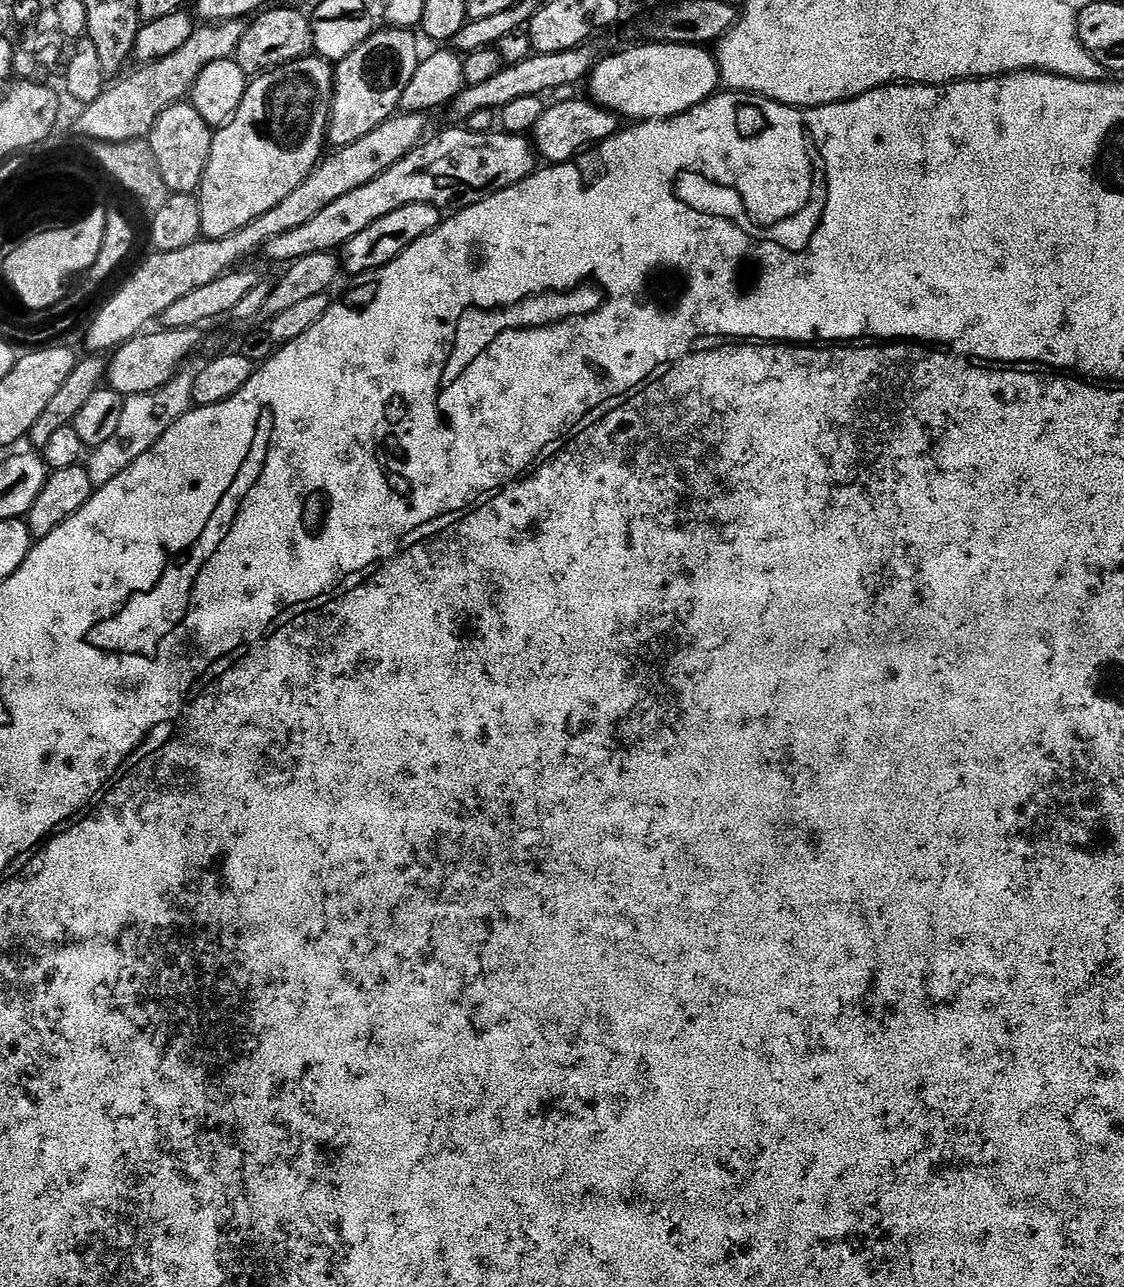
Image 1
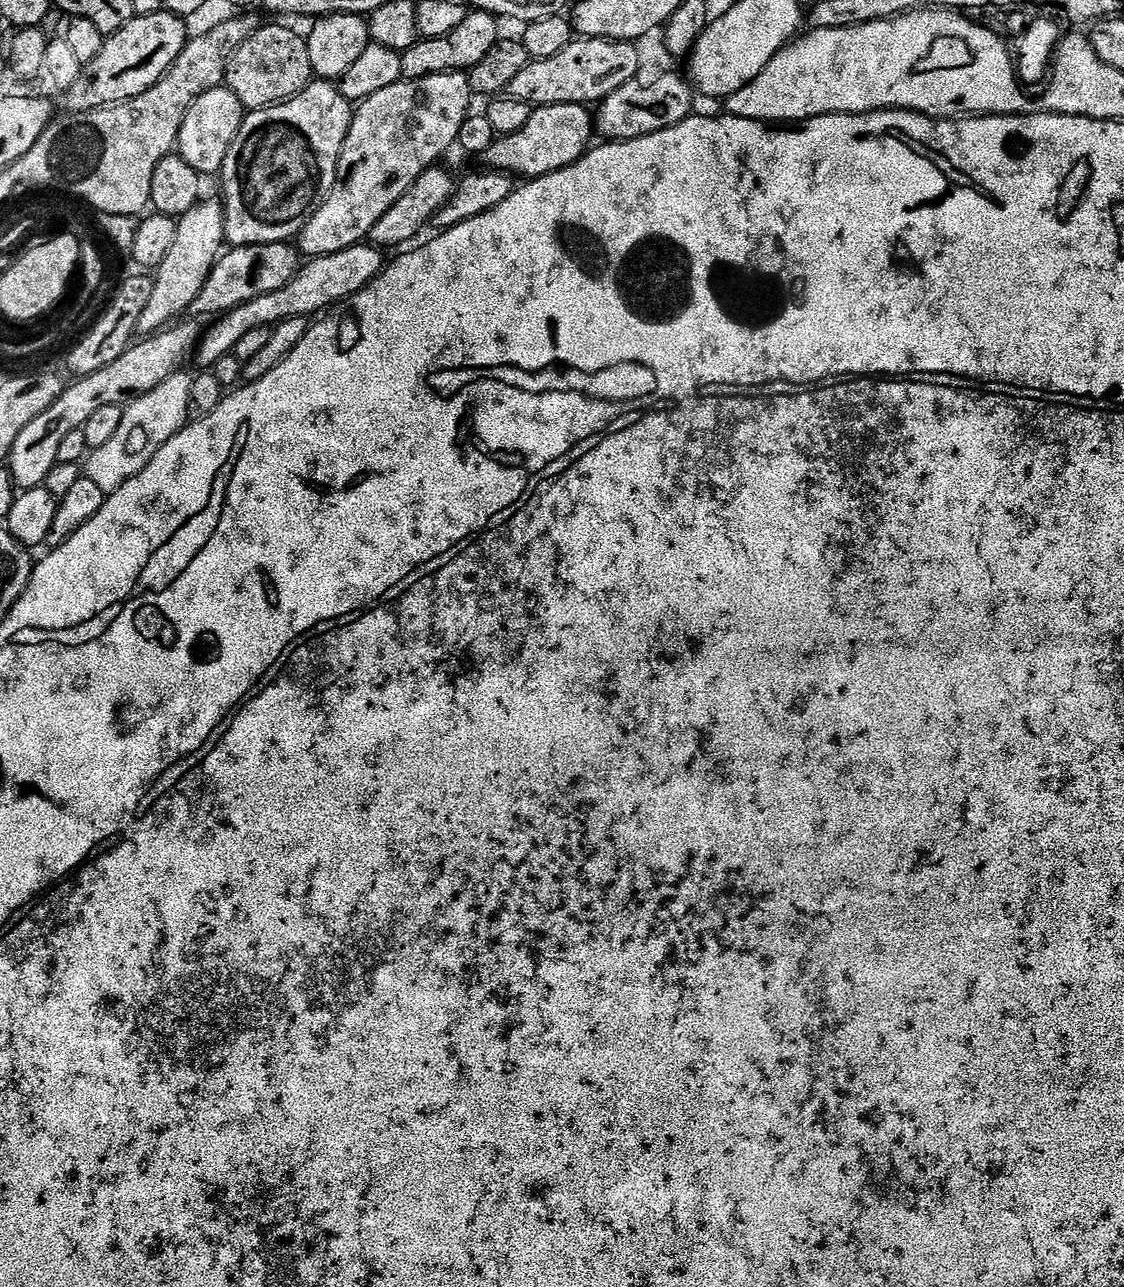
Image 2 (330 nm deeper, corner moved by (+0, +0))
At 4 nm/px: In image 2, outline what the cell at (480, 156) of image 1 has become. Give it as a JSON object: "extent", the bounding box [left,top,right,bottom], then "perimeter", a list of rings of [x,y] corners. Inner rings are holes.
{"extent":[482,104,594,178],"perimeter":[[[559,104],[536,108],[530,114],[530,122],[526,122],[522,130],[496,138],[482,155],[482,160],[488,163],[485,165],[489,169],[506,172],[516,178],[545,176],[578,162],[593,143],[592,136],[594,116],[585,105]]]}

